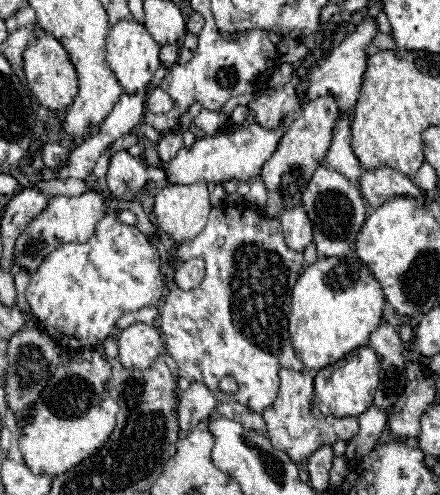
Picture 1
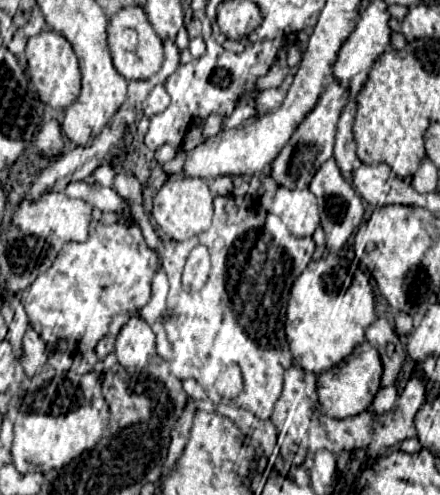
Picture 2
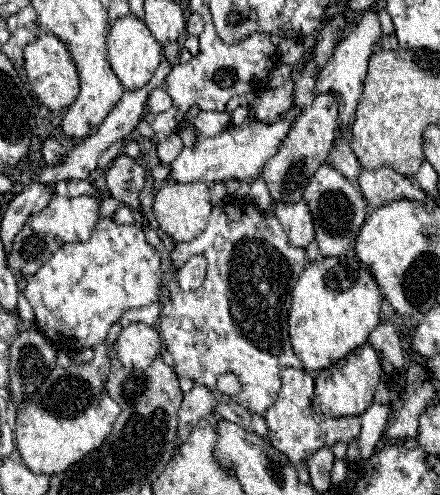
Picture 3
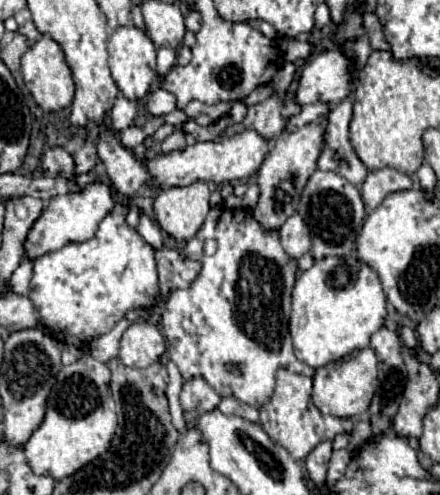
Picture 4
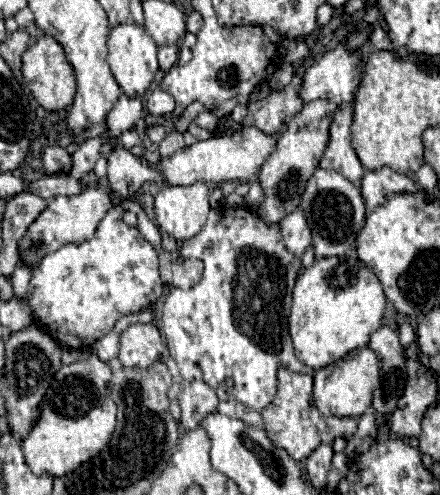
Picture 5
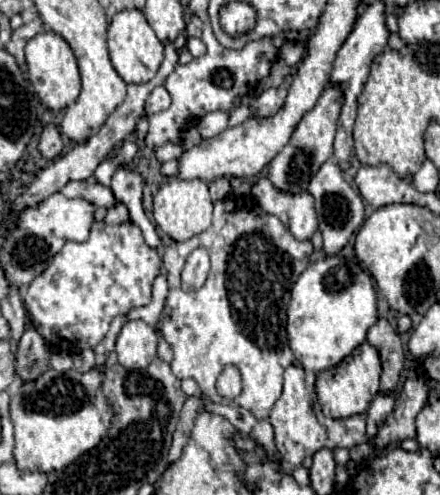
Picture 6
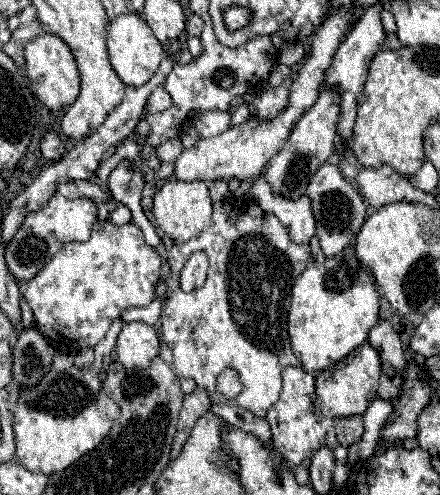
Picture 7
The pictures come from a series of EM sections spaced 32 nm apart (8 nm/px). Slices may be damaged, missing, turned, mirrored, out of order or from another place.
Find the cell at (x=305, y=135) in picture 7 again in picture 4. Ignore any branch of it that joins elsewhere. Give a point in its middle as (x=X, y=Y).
(x=282, y=178)

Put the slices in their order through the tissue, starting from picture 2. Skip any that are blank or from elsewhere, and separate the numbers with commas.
2, 6, 7, 3, 1, 5, 4

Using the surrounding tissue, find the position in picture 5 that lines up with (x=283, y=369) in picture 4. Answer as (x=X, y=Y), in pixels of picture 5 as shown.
(x=283, y=369)

